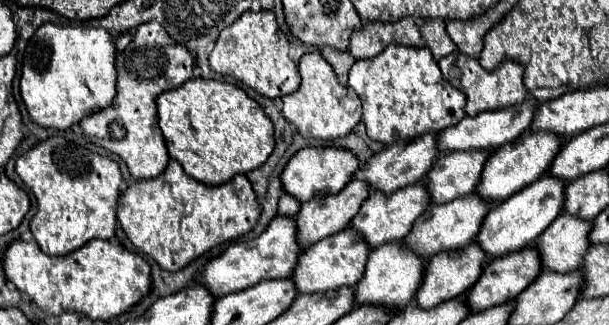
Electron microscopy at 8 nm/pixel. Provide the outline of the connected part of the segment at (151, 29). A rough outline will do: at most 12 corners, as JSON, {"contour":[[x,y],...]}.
{"contour":[[155,23],[117,53],[117,95],[79,123],[133,179],[169,153],[155,99],[193,77],[193,57]]}

